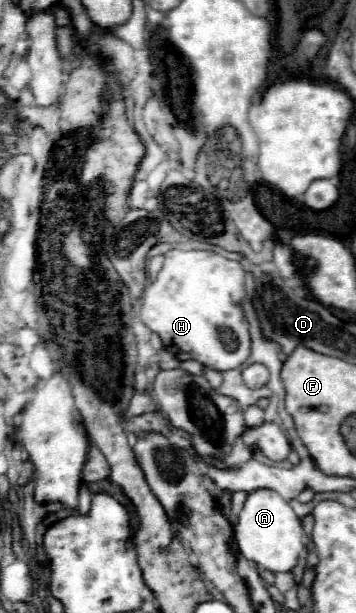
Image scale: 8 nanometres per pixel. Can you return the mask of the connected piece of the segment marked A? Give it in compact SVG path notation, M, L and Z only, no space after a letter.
M256 489L248 493L238 523L234 525L234 539L240 547L240 553L248 561L254 561L258 567L264 567L274 573L294 569L298 555L304 549L300 519L292 511L290 503L284 501L272 489Z

